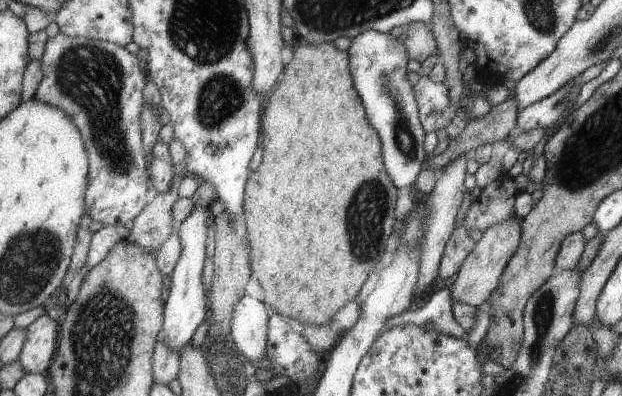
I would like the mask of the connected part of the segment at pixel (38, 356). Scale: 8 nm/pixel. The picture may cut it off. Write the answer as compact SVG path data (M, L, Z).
M43 313L25 327L25 337L18 360L25 372L39 374L48 369L58 345L57 321Z

